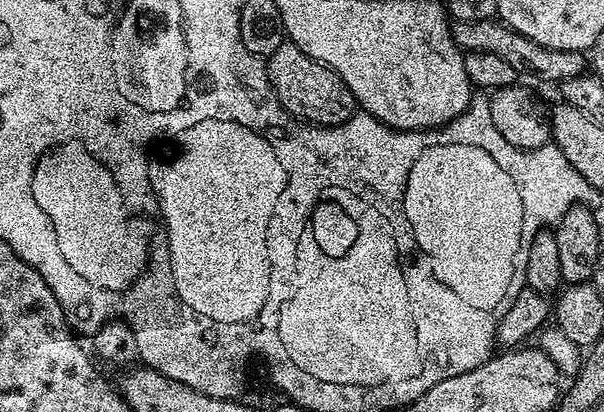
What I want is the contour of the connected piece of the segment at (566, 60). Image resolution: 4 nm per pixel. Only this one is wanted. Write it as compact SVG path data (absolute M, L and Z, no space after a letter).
M499 18L456 22L451 25L451 30L453 42L464 52L493 52L498 54L498 58L506 58L506 62L510 62L510 66L514 66L520 74L524 74L524 71L533 72L544 80L559 82L581 75L586 68L586 56L583 51L550 50L546 46L538 46L538 42L518 34Z

